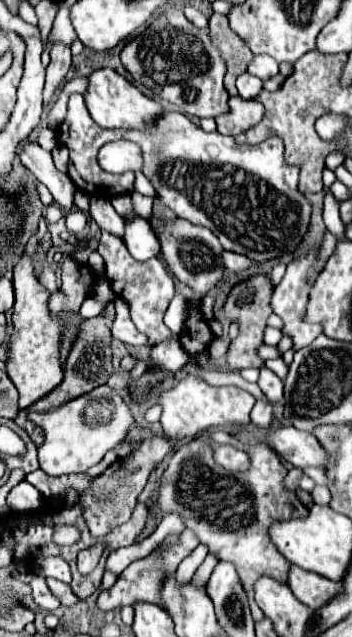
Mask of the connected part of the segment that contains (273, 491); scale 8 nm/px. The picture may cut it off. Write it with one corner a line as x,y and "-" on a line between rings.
190,440
182,444
174,452
168,468
162,474
158,490
158,510
162,516
176,512
182,518
184,526
198,536
200,544
208,546
210,554
236,566
240,582
250,600
252,618
262,620
264,614
254,602
252,584
260,576
272,576
280,582
286,582
290,568
290,562
270,542
268,526
280,518
288,520
294,516
306,516
308,508
300,500
296,502
296,494
292,490
286,490
284,478
288,470
282,466
274,450
268,450
264,446
244,446
244,450
252,458
250,470
234,474
230,470
222,470
222,466
214,462
212,444
206,444
202,440

